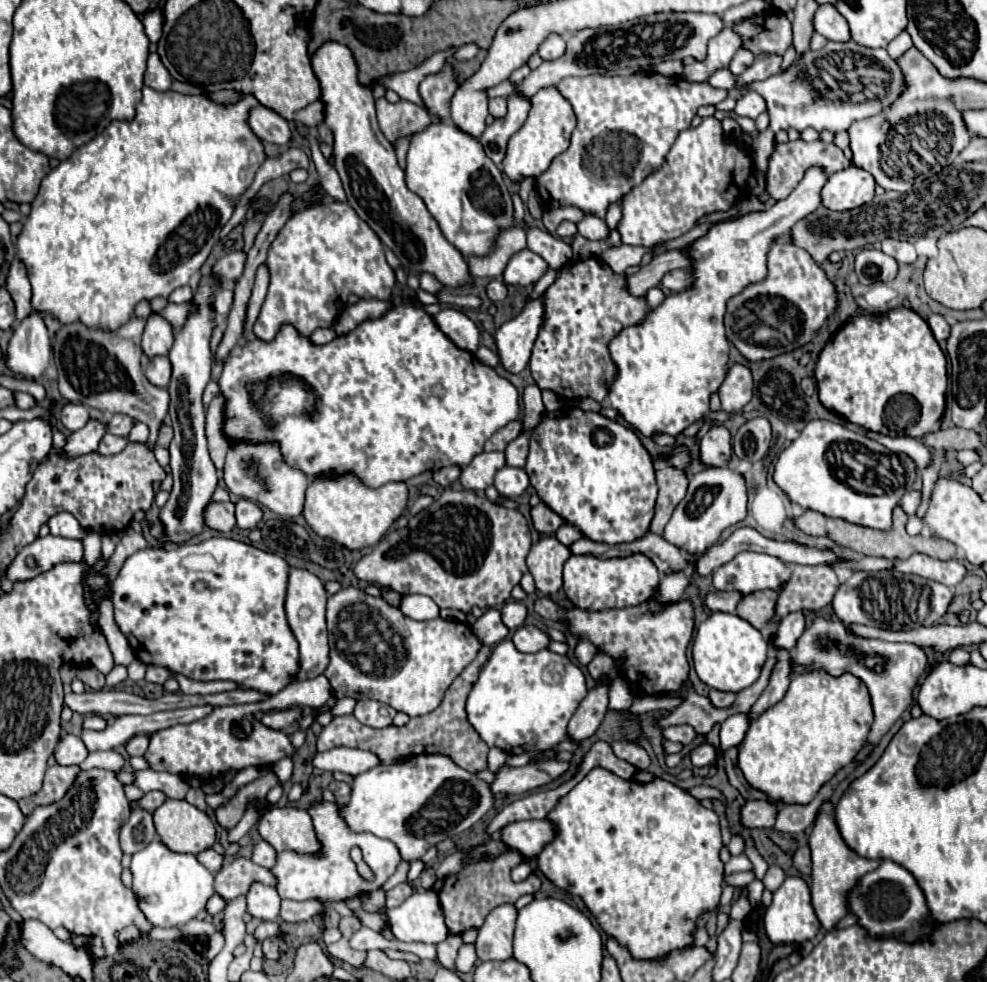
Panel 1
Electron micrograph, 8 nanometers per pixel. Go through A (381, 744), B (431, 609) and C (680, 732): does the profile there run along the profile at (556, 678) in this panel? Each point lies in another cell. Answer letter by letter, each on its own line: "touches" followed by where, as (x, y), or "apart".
A: touches (466, 701)
B: apart
C: apart

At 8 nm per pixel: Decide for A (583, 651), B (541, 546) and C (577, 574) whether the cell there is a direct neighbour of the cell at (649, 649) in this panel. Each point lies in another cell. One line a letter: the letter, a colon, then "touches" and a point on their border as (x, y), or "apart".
A: touches (592, 642)
B: touches (546, 596)
C: touches (612, 608)

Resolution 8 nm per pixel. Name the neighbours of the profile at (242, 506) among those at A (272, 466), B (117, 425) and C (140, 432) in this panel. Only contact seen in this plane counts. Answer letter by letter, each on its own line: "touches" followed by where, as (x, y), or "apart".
A: touches (251, 501)
B: apart
C: apart

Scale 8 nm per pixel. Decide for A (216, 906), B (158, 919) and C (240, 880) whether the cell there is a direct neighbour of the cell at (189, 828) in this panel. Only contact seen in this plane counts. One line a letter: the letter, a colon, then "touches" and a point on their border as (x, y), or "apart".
A: apart
B: touches (172, 849)
C: apart

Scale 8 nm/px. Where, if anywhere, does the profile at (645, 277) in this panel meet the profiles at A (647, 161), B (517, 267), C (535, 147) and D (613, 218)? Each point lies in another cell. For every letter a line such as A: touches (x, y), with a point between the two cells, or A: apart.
A: apart
B: apart
C: apart
D: apart

